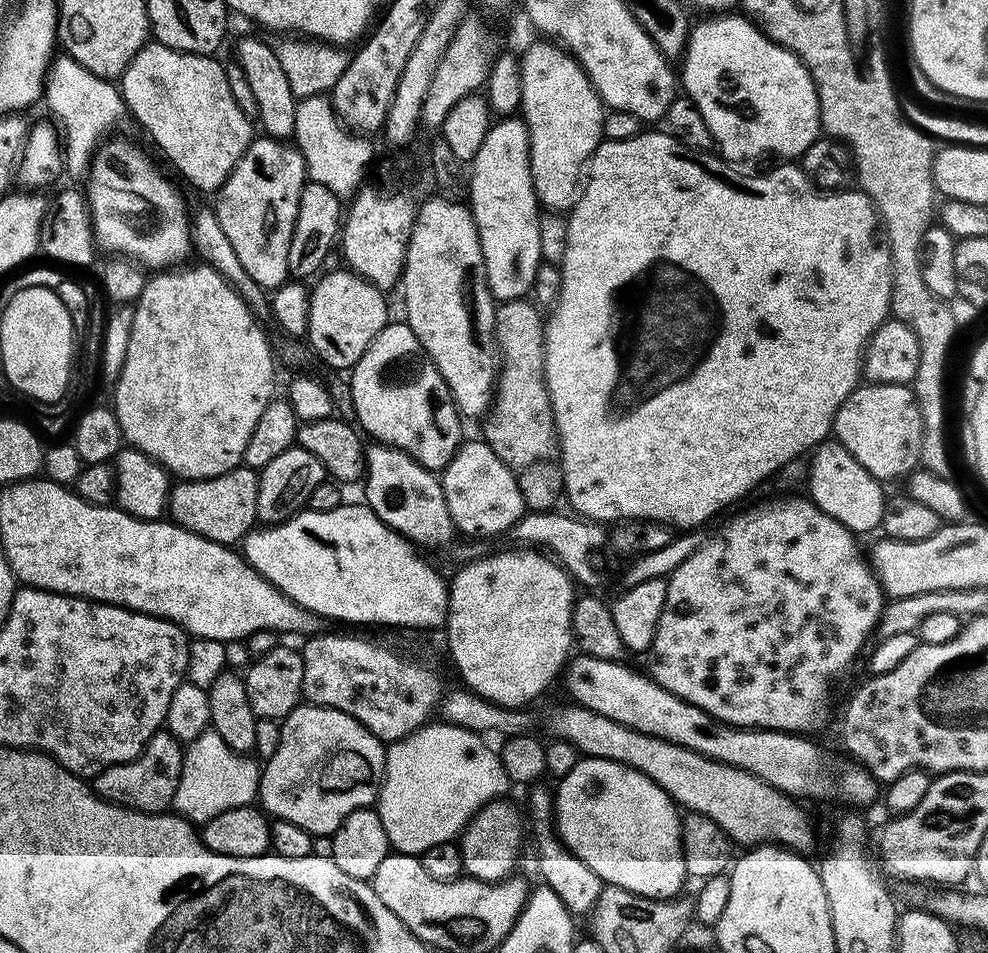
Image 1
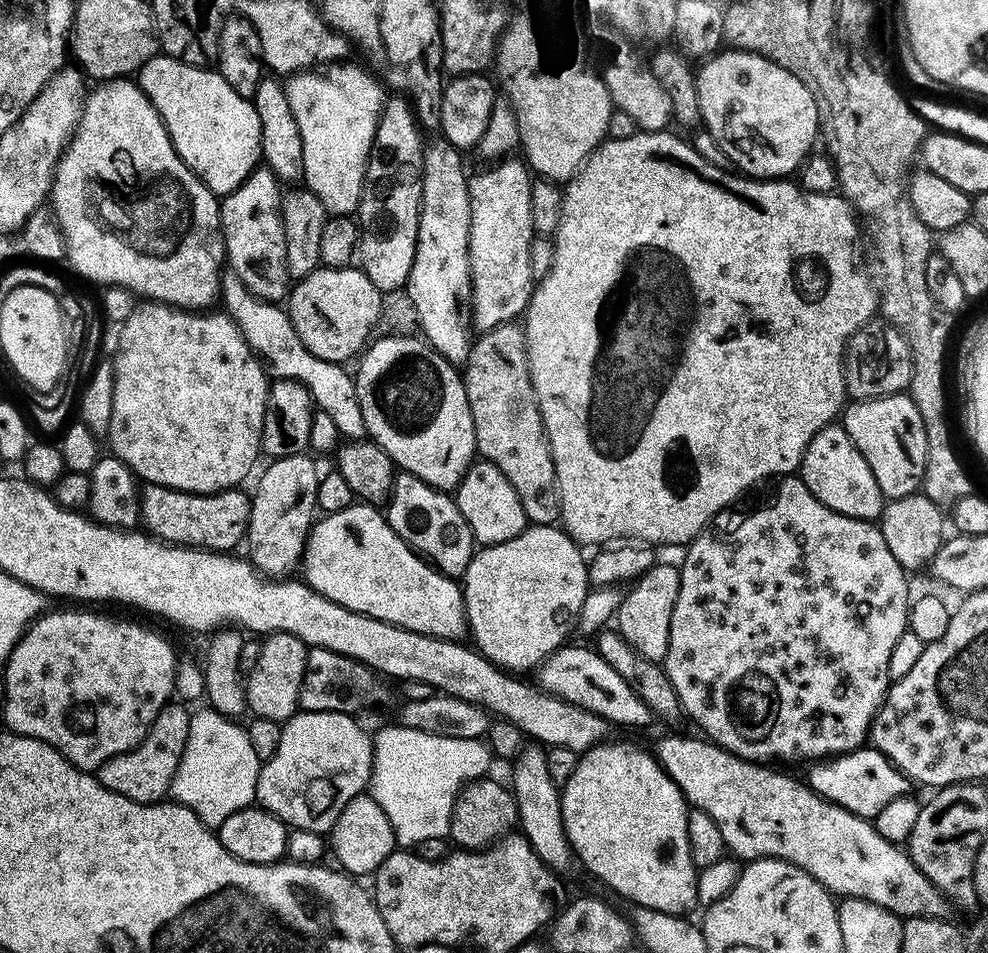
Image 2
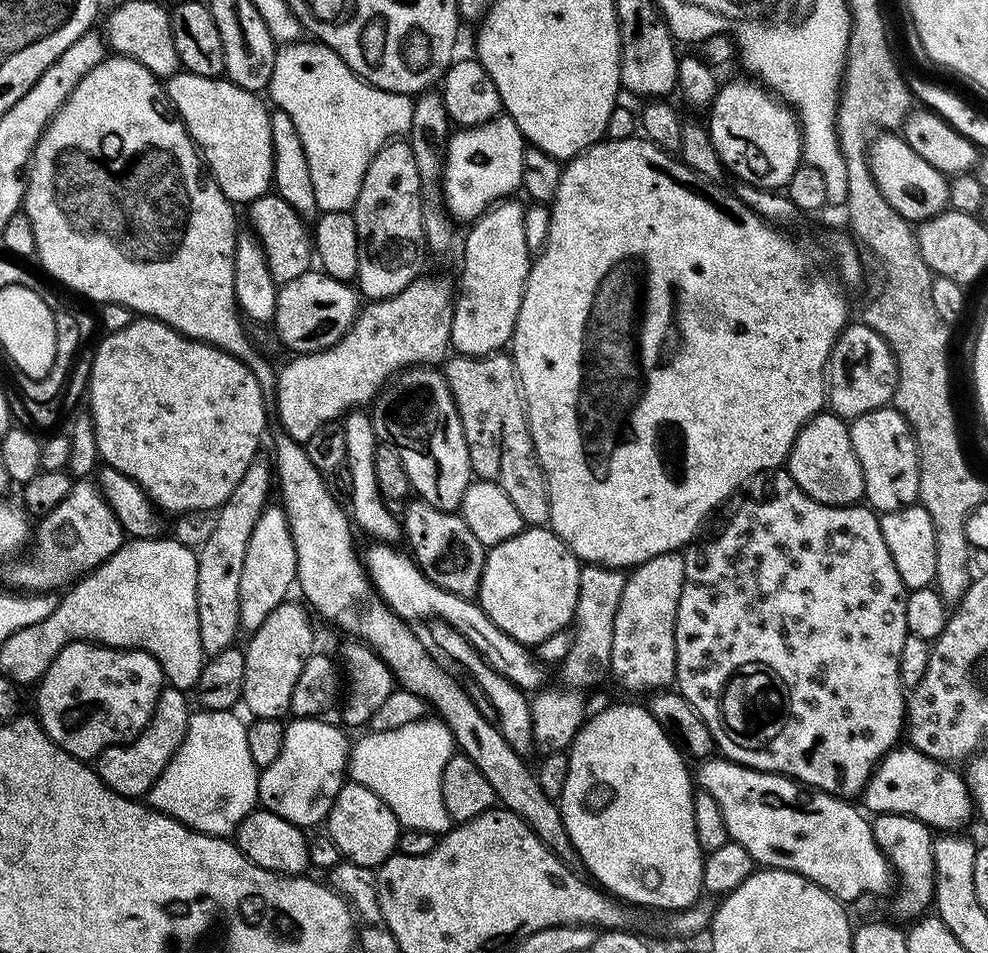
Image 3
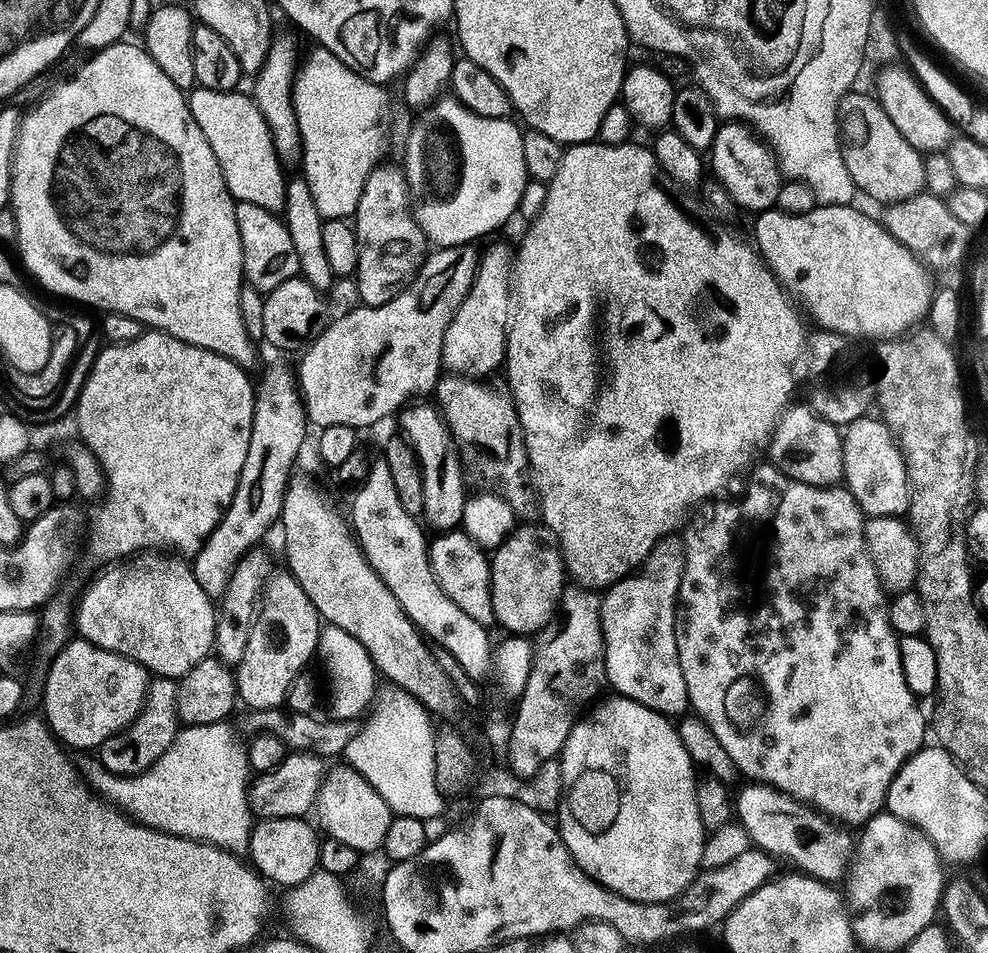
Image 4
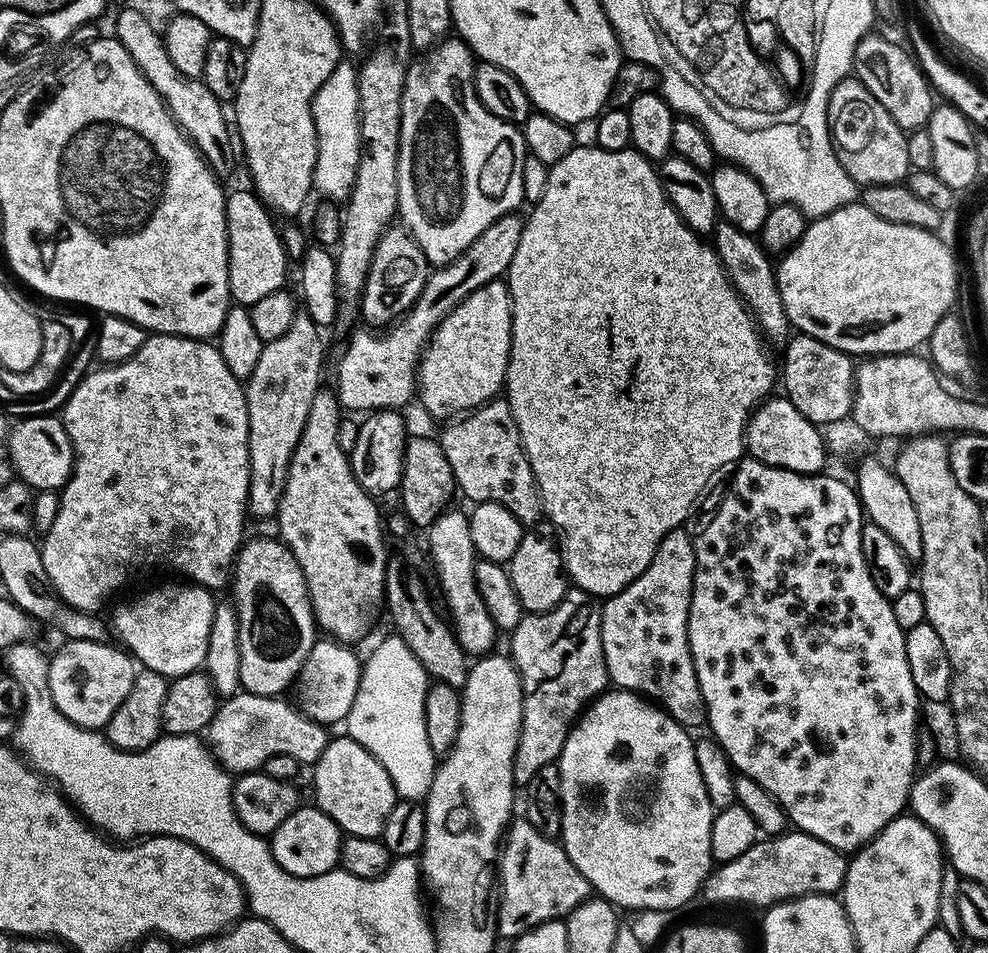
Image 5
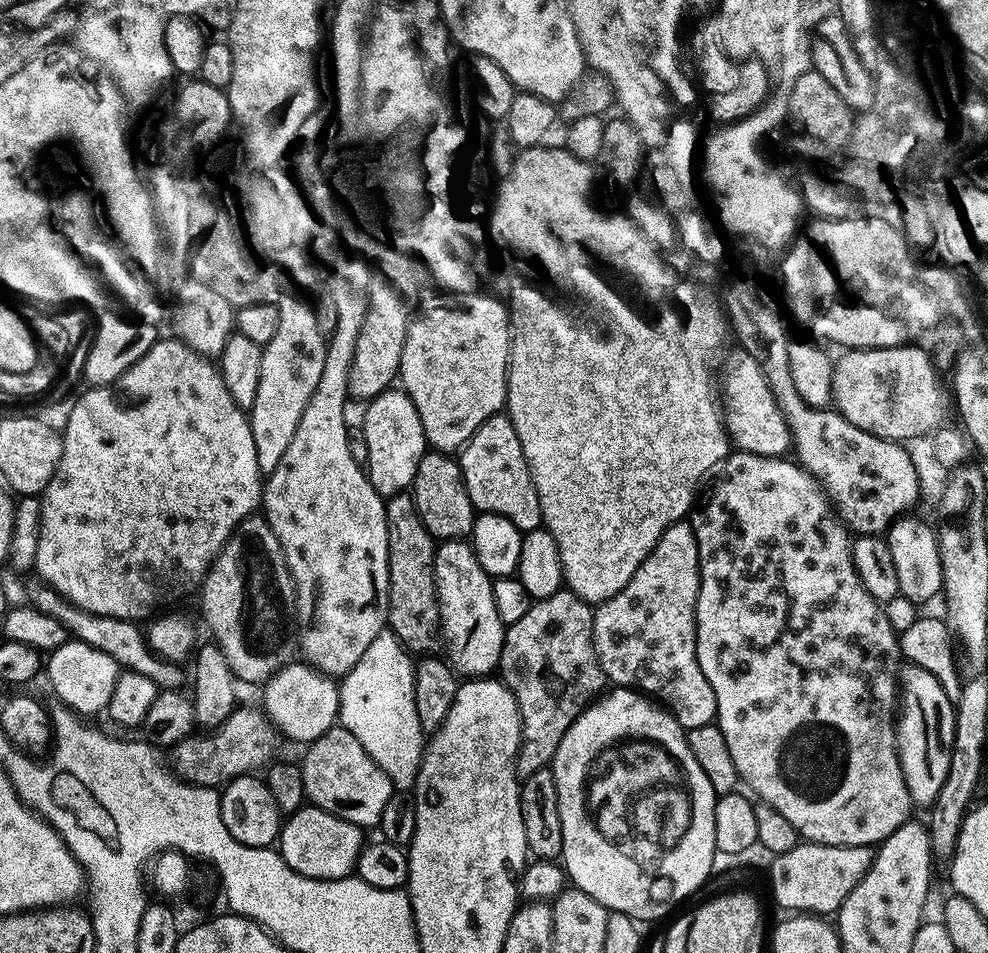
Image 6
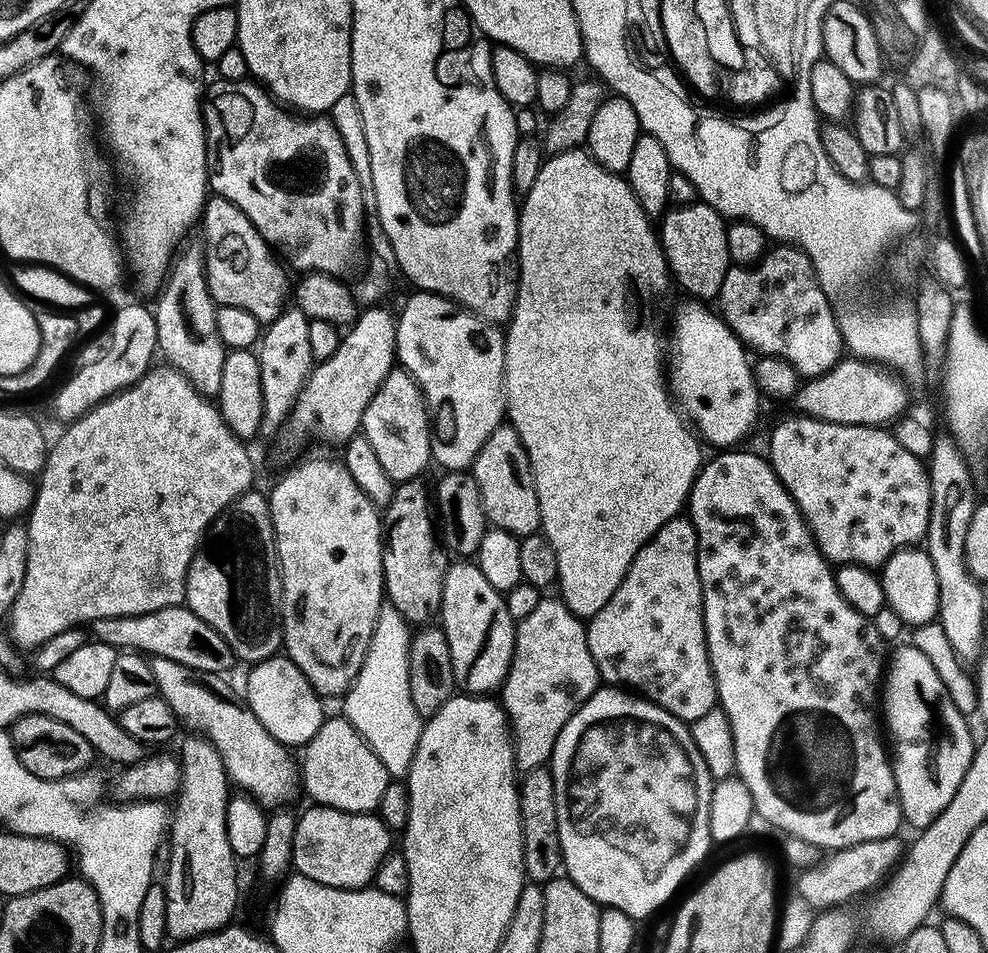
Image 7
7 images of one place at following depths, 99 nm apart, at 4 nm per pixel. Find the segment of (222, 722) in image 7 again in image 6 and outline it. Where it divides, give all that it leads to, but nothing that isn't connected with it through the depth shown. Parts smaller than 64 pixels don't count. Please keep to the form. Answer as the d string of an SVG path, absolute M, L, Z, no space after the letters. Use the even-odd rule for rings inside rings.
M39 587L29 590L27 603L31 607L37 608L42 614L54 618L62 626L66 626L71 639L86 642L86 646L94 646L94 650L102 650L102 654L110 654L110 658L114 658L120 663L121 669L146 674L146 678L150 678L156 683L157 689L179 689L183 680L185 683L186 672L184 676L183 670L180 669L181 665L177 661L165 659L157 653L148 643L147 635L142 628L140 632L141 625L139 623L122 618L96 616L92 612L74 606L69 600L58 595L53 588Z

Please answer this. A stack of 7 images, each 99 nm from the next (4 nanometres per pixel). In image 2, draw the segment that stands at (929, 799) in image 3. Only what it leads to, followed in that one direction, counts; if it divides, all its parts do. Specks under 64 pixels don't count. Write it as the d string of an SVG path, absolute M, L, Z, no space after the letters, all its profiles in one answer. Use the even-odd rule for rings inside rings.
M871 746L858 747L853 752L845 752L843 756L825 758L809 768L812 768L806 775L809 788L864 820L872 820L888 802L909 791L909 778Z

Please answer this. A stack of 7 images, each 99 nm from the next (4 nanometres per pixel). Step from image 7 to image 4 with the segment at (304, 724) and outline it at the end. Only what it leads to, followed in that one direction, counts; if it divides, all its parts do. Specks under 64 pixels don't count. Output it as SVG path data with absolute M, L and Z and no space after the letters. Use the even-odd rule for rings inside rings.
M324 626L320 630L318 656L319 659L324 659L324 672L328 675L326 704L328 700L329 706L332 707L331 719L344 720L363 717L373 707L378 695L376 664L370 658L366 646L362 646L358 638L346 634L346 630Z

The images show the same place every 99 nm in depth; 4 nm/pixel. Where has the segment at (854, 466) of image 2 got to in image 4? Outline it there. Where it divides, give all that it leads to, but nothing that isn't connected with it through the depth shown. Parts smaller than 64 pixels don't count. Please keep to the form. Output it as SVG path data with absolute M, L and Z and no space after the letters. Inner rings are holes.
M796 402L784 411L776 423L776 429L768 440L766 456L779 472L790 479L812 484L816 488L827 488L839 485L844 479L843 441L841 429L837 425L816 415L807 403Z

